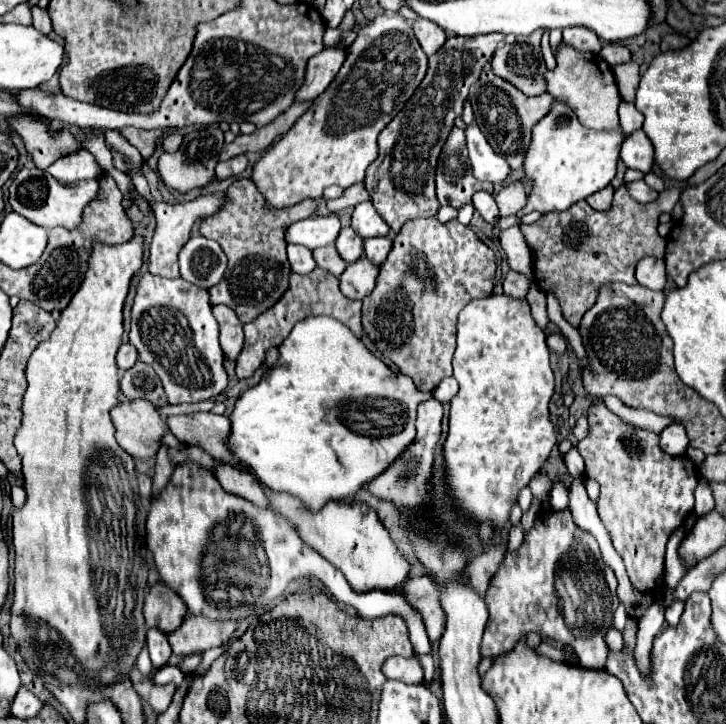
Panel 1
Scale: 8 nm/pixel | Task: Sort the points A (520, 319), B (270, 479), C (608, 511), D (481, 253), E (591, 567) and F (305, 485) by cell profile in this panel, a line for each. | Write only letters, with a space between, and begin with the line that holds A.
A
B F
C
D
E

